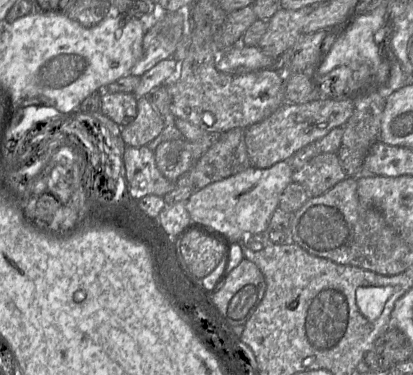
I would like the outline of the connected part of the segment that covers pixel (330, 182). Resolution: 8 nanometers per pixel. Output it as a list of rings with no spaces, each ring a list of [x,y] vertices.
[[[321,153],[294,170],[292,181],[304,187],[312,196],[320,196],[348,176],[337,153]]]

